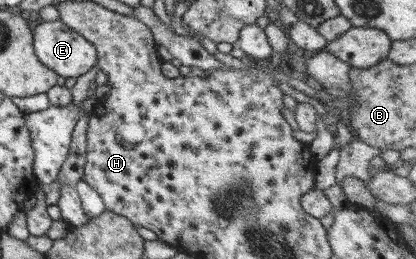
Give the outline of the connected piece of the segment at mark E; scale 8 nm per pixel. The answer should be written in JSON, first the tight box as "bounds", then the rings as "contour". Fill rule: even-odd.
{"bounds":[32,20,97,78],"contour":[[[61,20],[41,22],[36,25],[32,31],[32,46],[36,58],[59,77],[77,78],[97,63],[93,45],[77,32],[69,29]]]}

